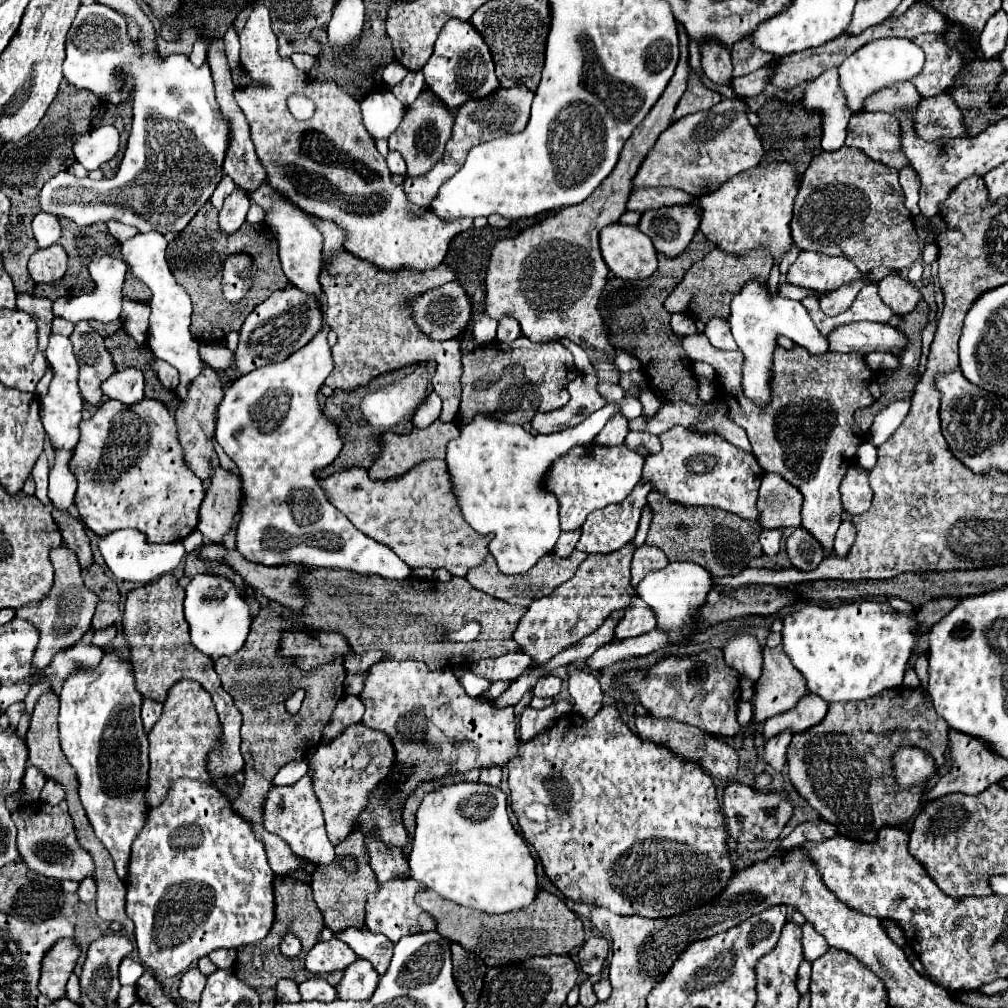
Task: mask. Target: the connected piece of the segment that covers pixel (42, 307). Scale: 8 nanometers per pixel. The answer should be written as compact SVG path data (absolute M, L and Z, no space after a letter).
M17 295L17 309L35 317L37 335L39 335L39 351L47 349L47 339L51 335L51 299L33 297L33 295Z

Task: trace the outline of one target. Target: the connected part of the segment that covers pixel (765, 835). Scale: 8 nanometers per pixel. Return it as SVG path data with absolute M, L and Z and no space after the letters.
M733 781L723 791L723 813L727 817L727 833L733 837L739 845L743 845L749 851L761 851L769 847L781 833L783 825L791 817L791 803L777 795L777 793L761 793L751 789L749 785L743 785L739 781Z

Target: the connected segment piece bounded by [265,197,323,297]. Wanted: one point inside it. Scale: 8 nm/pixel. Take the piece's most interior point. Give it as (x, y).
(300, 244)

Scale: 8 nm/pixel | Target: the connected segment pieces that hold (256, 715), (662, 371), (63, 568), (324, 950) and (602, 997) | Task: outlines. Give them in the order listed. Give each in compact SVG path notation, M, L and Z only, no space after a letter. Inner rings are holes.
M261 609L255 617L249 637L245 645L229 657L219 657L215 661L215 671L223 683L223 689L233 697L235 707L243 715L241 725L241 755L245 759L243 775L245 783L241 787L239 799L235 799L233 809L249 823L263 821L263 803L267 793L273 787L273 777L277 771L289 761L305 759L309 751L313 751L321 739L323 731L331 721L331 713L335 703L345 693L343 679L345 669L341 663L327 663L327 667L315 669L313 673L301 673L289 659L277 655L277 645L281 639L281 631L313 631L311 627L295 625L271 609ZM303 687L307 691L299 713L291 715L287 711L287 699L295 693L295 689ZM293 725L299 725L299 735L293 731Z
M697 231L693 237L693 243L683 251L683 255L669 259L665 255L659 255L659 265L657 271L641 281L627 281L627 279L609 279L607 285L601 291L599 297L599 313L603 315L607 323L607 339L609 343L617 349L627 351L629 355L635 355L641 361L641 371L645 377L647 387L657 395L661 403L675 403L675 401L685 401L695 407L705 407L707 401L699 397L699 385L695 383L695 375L691 373L691 359L683 355L681 341L683 337L677 335L669 321L669 313L663 309L663 301L667 295L681 283L683 275L687 269L701 261L705 253L713 251L715 245L707 243L707 237ZM653 321L653 323L651 323ZM637 323L643 323L639 329Z
M65 545L59 547L59 551L51 551L51 563L55 567L55 587L51 589L51 595L47 595L43 603L29 603L15 613L15 619L29 621L39 631L39 643L33 655L33 667L37 671L45 671L57 653L81 641L81 637L91 629L91 617L97 603L97 595L85 589L85 583L81 579L81 567L75 555L71 555Z
M333 937L329 941L319 941L305 957L307 971L313 973L329 973L329 971L343 971L351 965L357 955L351 951L347 943Z
M601 979L594 984L594 991L599 1002L607 1000L612 992L612 987L608 979Z

